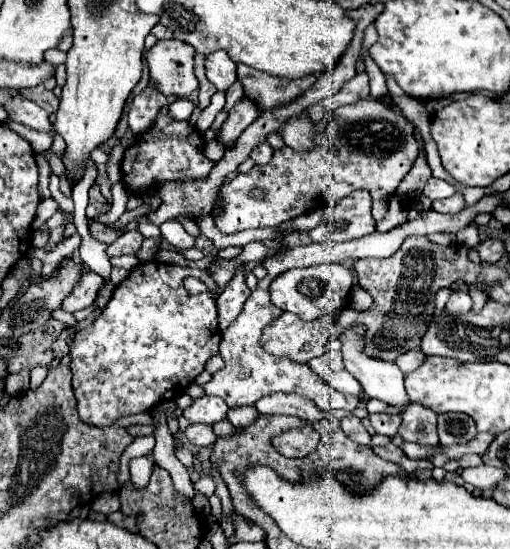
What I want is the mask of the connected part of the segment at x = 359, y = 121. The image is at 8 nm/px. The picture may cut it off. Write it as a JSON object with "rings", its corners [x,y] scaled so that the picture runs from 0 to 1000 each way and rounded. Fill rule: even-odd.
{"rings":[[[720,177],[696,191],[676,191],[676,195],[657,199],[653,206],[641,206],[637,217],[618,228],[618,235],[622,235],[622,268],[618,271],[610,271],[602,279],[582,279],[582,275],[571,275],[567,268],[547,271],[547,275],[539,275],[531,297],[500,301],[488,315],[480,315],[480,319],[469,315],[461,326],[453,326],[429,341],[425,370],[414,384],[414,392],[418,392],[422,413],[433,424],[457,428],[457,424],[469,424],[480,417],[547,413],[551,406],[571,403],[582,392],[594,392],[622,377],[645,377],[700,344],[716,344],[727,352],[727,366],[731,366],[727,388],[731,388],[735,403],[747,403],[759,392],[759,384],[763,384],[759,362],[767,355],[775,355],[786,326],[798,319],[798,311],[806,308],[806,301],[822,279],[818,257],[810,250],[810,228],[782,206],[782,199],[778,202],[763,199],[747,184]],[[496,337],[512,337],[520,344],[520,352],[524,352],[520,362],[496,362],[488,355],[488,344]]]}

